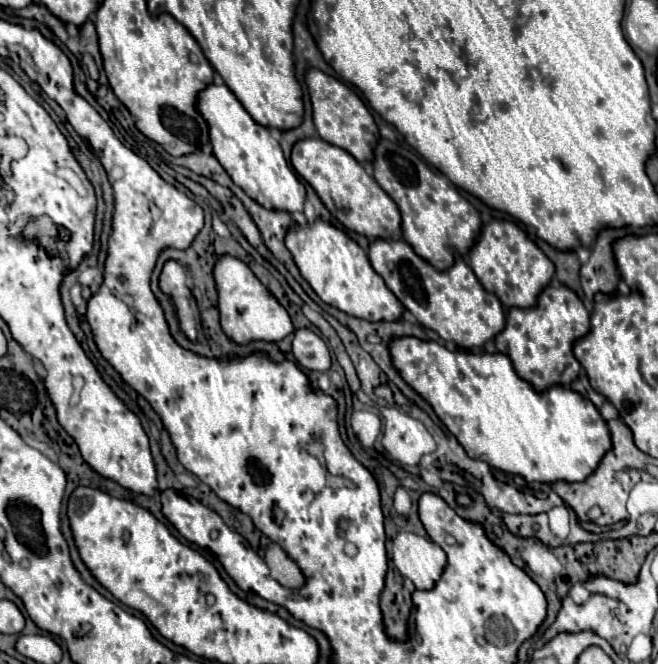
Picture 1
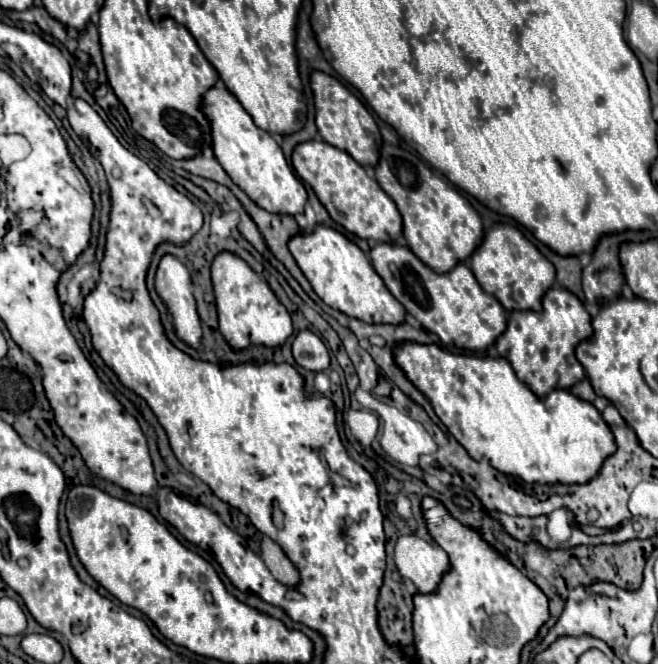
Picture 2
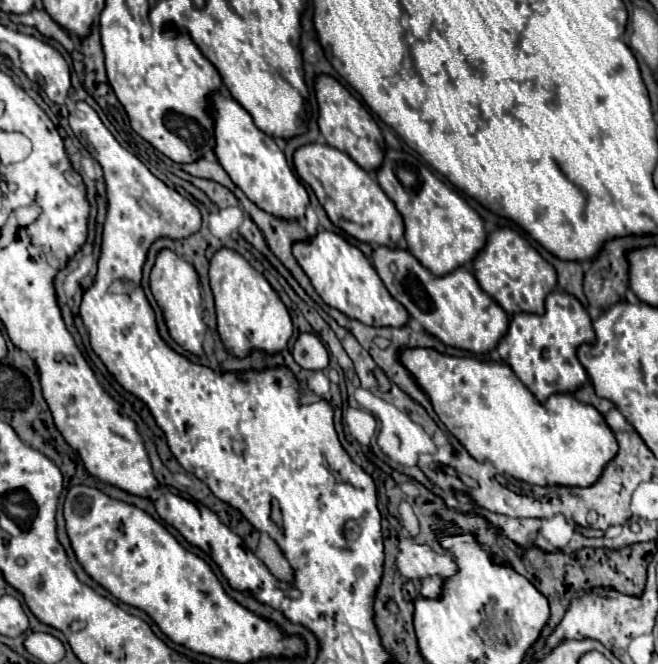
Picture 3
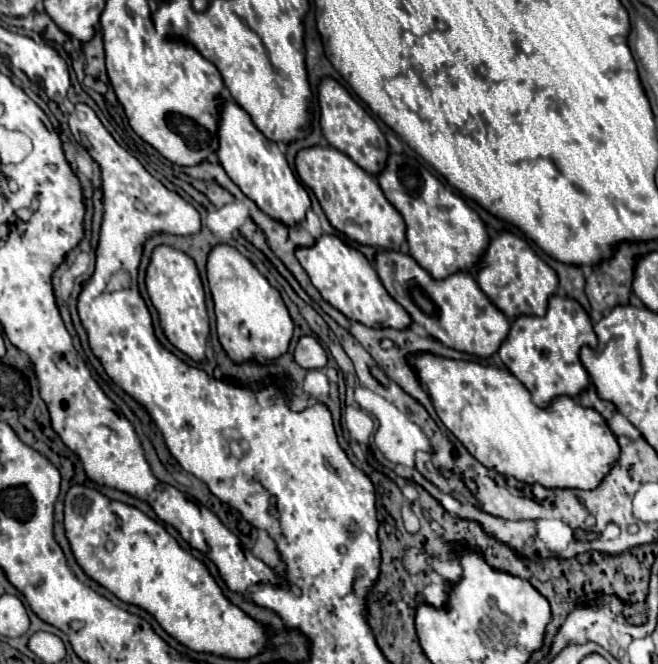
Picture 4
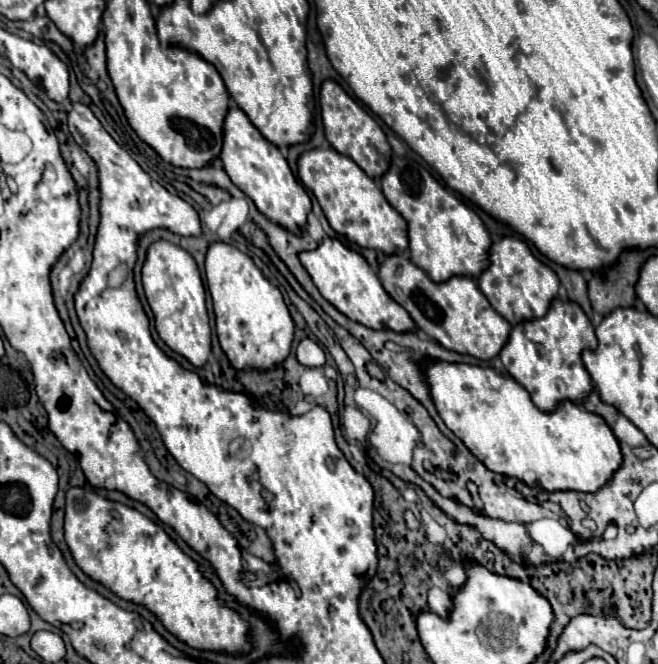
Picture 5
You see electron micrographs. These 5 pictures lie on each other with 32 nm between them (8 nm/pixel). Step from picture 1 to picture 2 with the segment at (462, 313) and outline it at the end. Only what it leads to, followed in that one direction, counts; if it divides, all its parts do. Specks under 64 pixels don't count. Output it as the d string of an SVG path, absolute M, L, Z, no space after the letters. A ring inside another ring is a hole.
M380 242L370 248L370 262L374 270L380 274L384 280L386 288L394 294L398 302L430 332L438 334L444 344L454 344L456 348L462 350L484 350L490 342L494 342L506 328L506 310L500 306L500 302L492 296L486 294L476 276L472 276L472 270L466 264L456 264L450 272L446 274L436 274L430 266L426 266L408 246L400 246L396 242Z

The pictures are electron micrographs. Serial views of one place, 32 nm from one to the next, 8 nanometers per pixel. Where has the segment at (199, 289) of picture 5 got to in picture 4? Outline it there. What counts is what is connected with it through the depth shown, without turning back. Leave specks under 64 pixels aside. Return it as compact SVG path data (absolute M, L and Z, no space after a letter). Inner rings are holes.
M158 246L152 254L152 264L146 272L146 288L160 314L160 324L168 340L194 360L202 360L206 352L208 316L204 306L204 290L192 258L170 246Z

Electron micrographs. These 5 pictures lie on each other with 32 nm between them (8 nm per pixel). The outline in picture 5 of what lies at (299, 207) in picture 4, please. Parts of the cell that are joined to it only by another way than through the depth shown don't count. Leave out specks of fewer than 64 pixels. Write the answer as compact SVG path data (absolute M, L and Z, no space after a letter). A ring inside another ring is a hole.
M230 106L222 124L222 150L220 160L224 164L226 174L230 180L256 204L256 208L270 218L272 222L292 230L300 232L300 228L306 224L306 216L312 210L310 198L302 184L294 178L284 154L278 146L270 144L258 128L250 122L250 118L238 108Z

